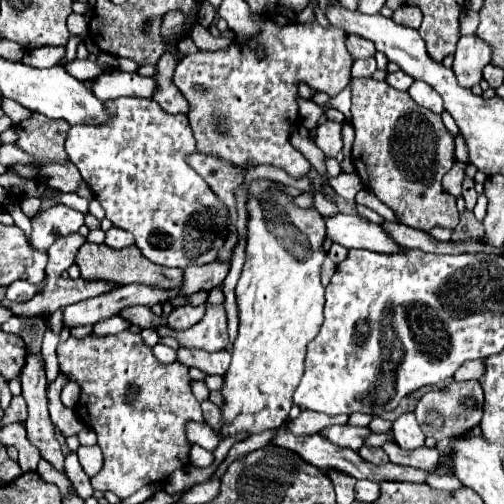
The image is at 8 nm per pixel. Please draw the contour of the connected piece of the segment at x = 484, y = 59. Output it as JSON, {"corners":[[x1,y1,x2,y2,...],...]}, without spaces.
{"corners":[[476,35,460,37,452,71,462,87,474,87,482,79,482,69,490,63,490,47]]}

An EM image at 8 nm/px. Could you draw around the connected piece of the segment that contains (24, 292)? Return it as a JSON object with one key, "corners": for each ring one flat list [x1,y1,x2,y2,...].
{"corners":[[14,281,14,283,8,287,8,295,6,295,6,297,8,297,10,301,20,301,20,303,24,303,24,301,32,299,36,293,38,293,38,287,36,287,36,285,26,283,26,281]]}

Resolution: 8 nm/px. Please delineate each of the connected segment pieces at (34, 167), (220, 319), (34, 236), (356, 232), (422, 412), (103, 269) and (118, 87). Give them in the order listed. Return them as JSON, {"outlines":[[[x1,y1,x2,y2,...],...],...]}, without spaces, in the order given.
{"outlines":[[[34,111,28,119,14,125,14,131,18,135,16,145,34,159,30,165,12,165,10,169,16,175,24,179,38,179,38,165,70,163,64,149,66,135,70,131,68,123,62,123,60,119,46,119,46,115,38,115,38,111]],[[206,305,206,313,200,323,196,323,190,329,176,331,167,326,159,326,156,329,160,337,174,337,182,347,190,349,202,349,202,351,220,351,228,347,228,319,226,309,222,305]],[[52,205,50,209,30,217,30,223,32,247,38,251,48,251,58,237,76,233,84,225,84,215,66,205]],[[330,215,322,217,326,223,326,237,346,249,368,249,378,253,396,253,402,251,380,225,370,223,358,215]],[[476,379,464,381,464,383,452,381,448,387,432,389,428,393,424,393,420,397,414,413,416,413,416,419,418,419,424,435,440,441,446,437,456,437,464,431,470,431,474,425,478,425,482,419,482,403,484,403,484,395,482,395,480,381,476,381]],[[84,243,76,255,76,265,80,267,80,273,84,279,102,279,108,283,118,283,118,285,140,283,140,285,150,285,150,287,158,287,166,291,178,291,184,279,184,273,180,269,168,269,158,263,152,263,134,245,126,249,110,249,106,245]],[[112,73,112,75,100,75,94,81,92,93,106,101,106,99,118,99,118,97,152,97,156,89,154,79,140,77,138,73]]]}

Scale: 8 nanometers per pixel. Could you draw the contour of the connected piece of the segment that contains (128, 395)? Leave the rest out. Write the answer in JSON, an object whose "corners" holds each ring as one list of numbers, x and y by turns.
{"corners":[[122,331,116,335,104,335,104,337,84,337,74,339,70,337,66,343,58,345,58,361,60,371,70,377,70,381,76,381,82,389,80,401,76,405,76,413,80,419,96,431,98,445,104,453,104,467,98,475,92,477,92,487,98,491,112,491,120,499,130,497,140,487,152,483,152,481,166,481,176,469,182,469,188,465,188,453,190,443,184,435,186,421,204,421,202,409,196,397,190,391,190,375,188,367,174,361,170,365,158,363,152,355,152,349,146,347,140,339,140,335,134,335,130,331]]}

